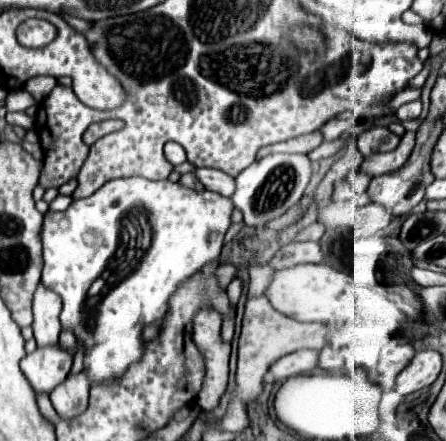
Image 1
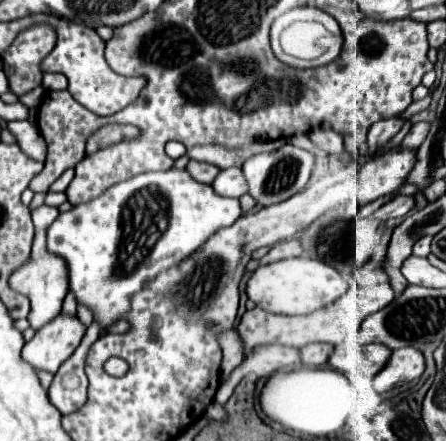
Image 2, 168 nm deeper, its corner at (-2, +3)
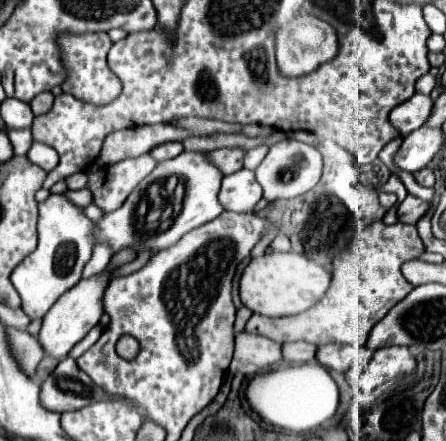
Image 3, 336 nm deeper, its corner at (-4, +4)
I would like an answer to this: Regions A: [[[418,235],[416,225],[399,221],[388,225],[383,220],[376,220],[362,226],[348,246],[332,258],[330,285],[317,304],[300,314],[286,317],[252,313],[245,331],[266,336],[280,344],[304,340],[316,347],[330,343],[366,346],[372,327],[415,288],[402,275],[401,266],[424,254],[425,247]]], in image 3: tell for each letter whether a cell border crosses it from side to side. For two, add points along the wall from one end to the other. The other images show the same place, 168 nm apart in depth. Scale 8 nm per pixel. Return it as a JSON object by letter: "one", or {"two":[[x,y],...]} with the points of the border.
{"A":"one"}

